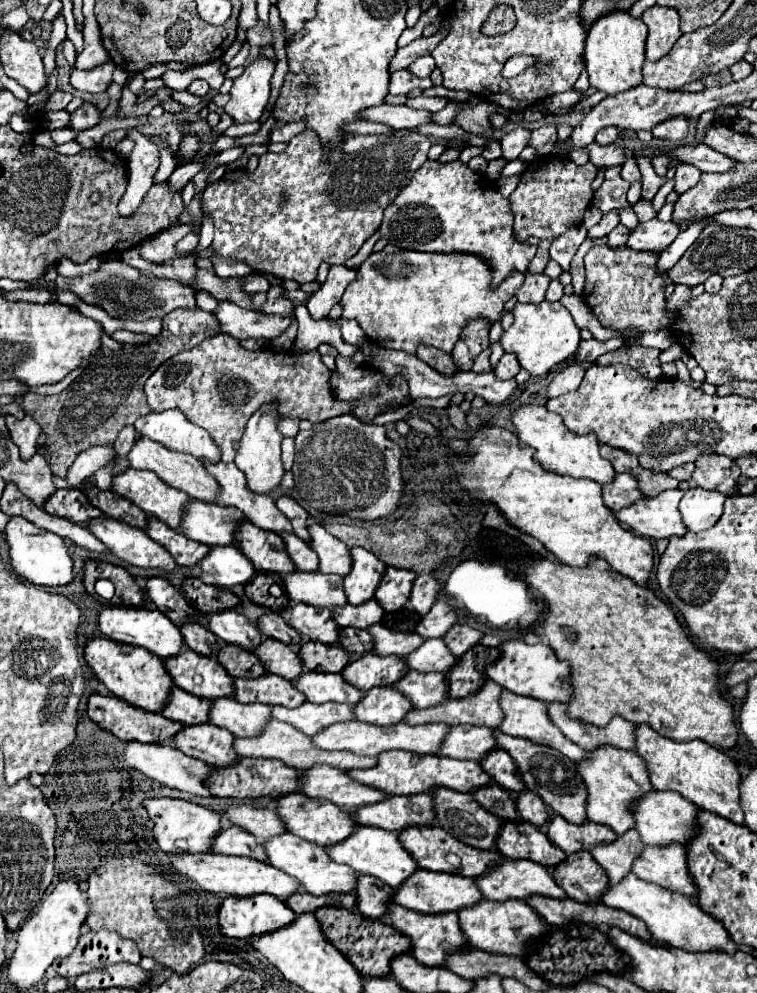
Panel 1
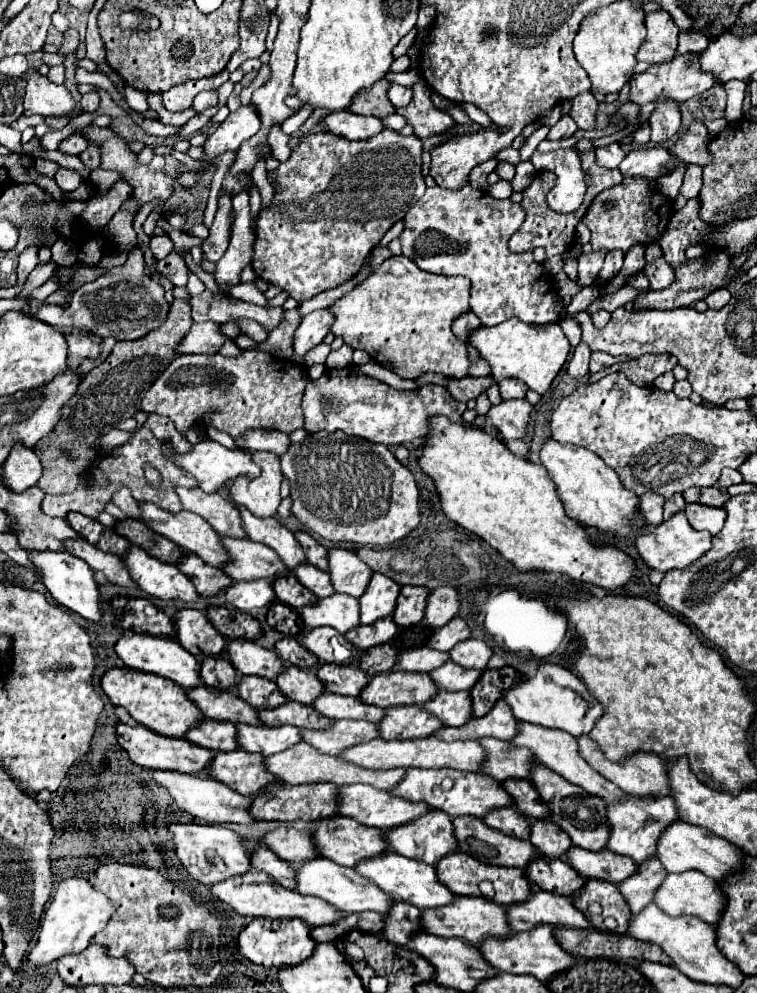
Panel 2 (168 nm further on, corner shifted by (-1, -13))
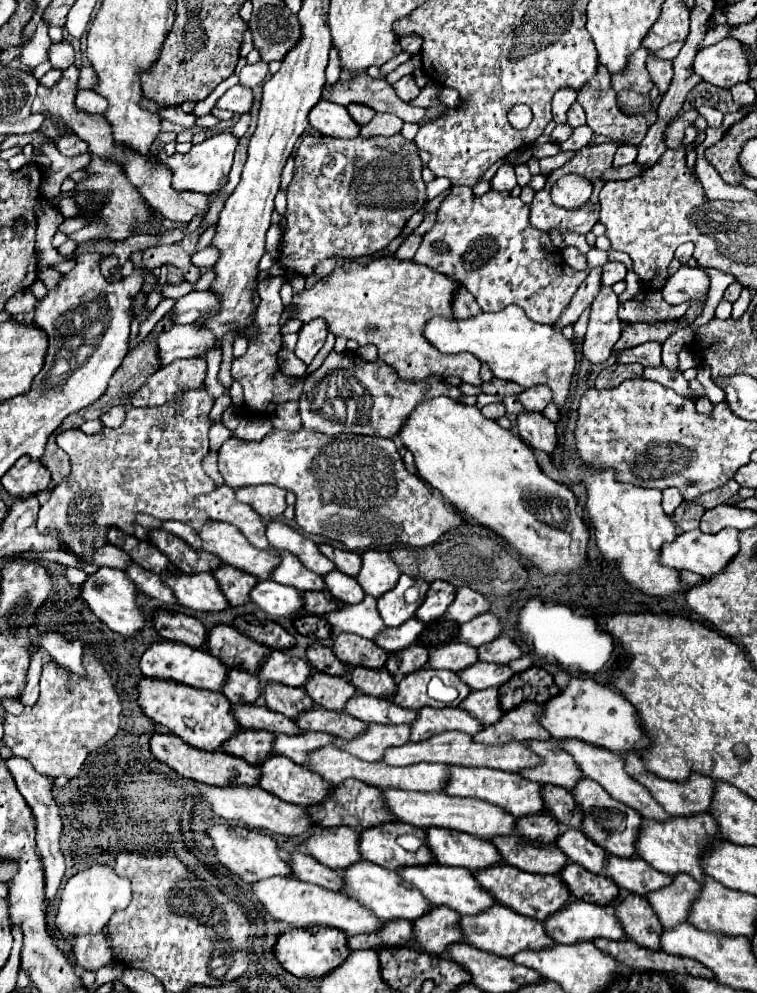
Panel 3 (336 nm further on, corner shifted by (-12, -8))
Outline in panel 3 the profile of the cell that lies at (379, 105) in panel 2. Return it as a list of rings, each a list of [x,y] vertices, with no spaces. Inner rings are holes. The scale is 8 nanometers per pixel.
[[[350,103],[350,105],[348,105],[348,111],[352,113],[352,119],[354,119],[356,123],[360,123],[360,125],[366,125],[366,123],[376,115],[374,109],[370,109],[370,107],[362,105],[362,103]]]

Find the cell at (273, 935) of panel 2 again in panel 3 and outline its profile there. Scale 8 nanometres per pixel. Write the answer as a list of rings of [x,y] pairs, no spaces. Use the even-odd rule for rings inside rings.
[[[322,925],[316,927],[300,927],[300,929],[290,929],[284,931],[276,937],[274,943],[274,957],[278,959],[278,963],[290,971],[296,977],[322,977],[328,971],[336,969],[350,953],[350,949],[344,945],[344,933],[340,933],[338,929],[328,929]]]

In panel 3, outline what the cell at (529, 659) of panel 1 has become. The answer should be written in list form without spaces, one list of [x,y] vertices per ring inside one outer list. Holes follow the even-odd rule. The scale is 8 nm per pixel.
[[[570,675],[570,681],[558,695],[548,699],[542,705],[542,713],[538,715],[538,723],[550,731],[556,739],[582,739],[586,743],[606,747],[614,753],[628,753],[646,747],[650,741],[640,729],[640,721],[634,713],[634,707],[620,693],[608,689],[606,685],[594,681],[592,677]]]

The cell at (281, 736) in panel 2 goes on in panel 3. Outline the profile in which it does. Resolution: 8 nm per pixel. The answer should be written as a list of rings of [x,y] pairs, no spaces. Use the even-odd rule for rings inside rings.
[[[302,731],[300,735],[284,735],[276,733],[274,737],[274,751],[292,759],[298,765],[306,763],[306,753],[318,747],[324,747],[332,741],[332,735],[328,733],[316,733],[316,731]]]

